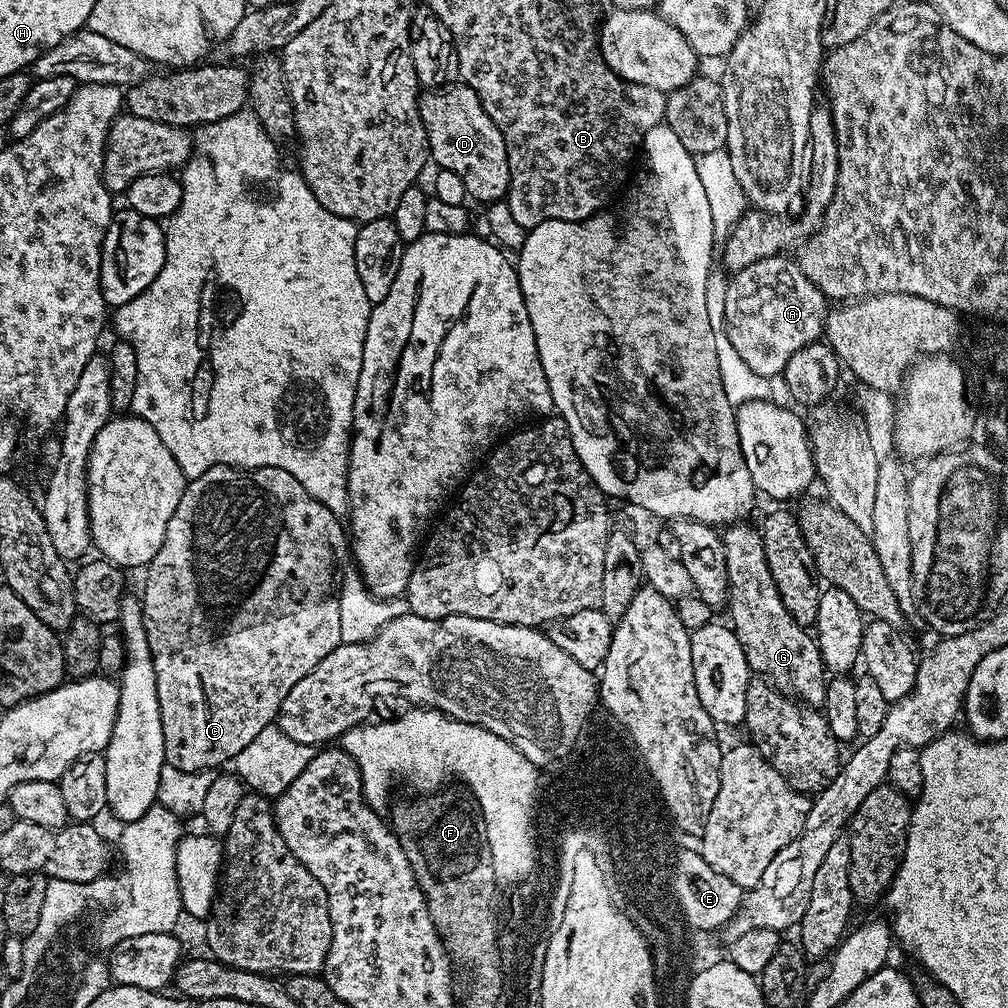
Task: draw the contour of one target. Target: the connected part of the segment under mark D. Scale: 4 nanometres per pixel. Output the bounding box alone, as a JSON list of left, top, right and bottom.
[420,82,510,206]

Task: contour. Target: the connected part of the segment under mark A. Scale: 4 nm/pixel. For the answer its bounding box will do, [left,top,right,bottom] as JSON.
[722,257,830,378]

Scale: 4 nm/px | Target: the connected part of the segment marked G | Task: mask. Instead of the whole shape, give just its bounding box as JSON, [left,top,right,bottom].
[722,522,826,706]

